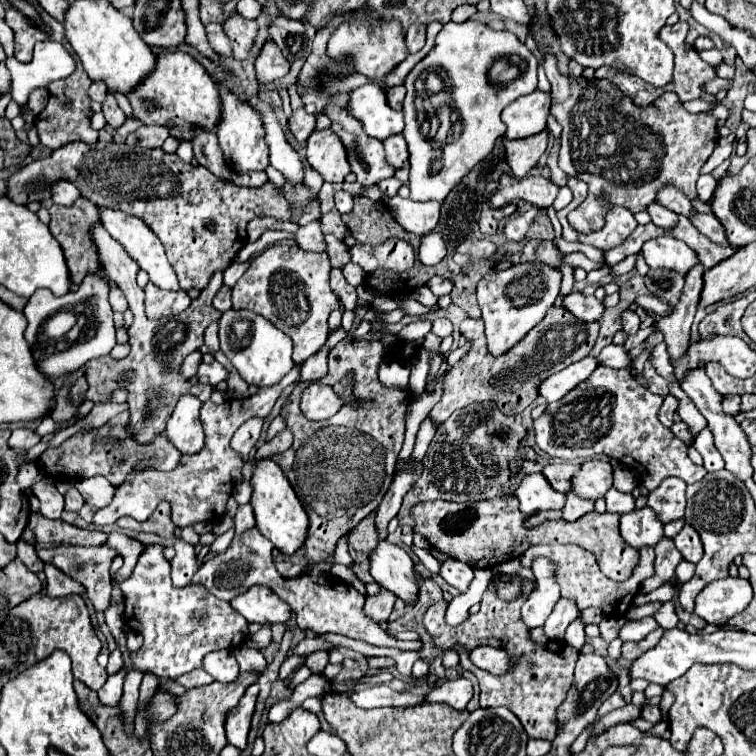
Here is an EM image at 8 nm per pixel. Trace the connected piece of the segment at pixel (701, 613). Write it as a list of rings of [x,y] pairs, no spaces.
[[[742,577],[710,581],[696,597],[696,615],[706,623],[724,625],[730,617],[742,613],[752,601],[752,585]]]

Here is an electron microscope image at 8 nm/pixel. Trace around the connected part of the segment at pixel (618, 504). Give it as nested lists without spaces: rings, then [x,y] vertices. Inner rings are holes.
[[[610,489],[605,495],[606,505],[608,505],[608,511],[612,513],[618,513],[623,515],[626,511],[630,511],[634,505],[630,505],[630,501],[634,501],[632,493],[622,493],[618,489]]]

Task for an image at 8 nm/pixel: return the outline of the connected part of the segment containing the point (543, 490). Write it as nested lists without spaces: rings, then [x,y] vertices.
[[[532,473],[524,477],[514,495],[520,499],[520,511],[524,515],[546,509],[562,509],[566,501],[566,495],[556,493],[552,485],[548,485],[546,477],[542,477],[542,473]]]

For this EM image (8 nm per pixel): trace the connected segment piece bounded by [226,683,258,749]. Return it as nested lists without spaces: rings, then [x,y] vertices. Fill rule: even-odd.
[[[252,683],[244,691],[238,705],[230,711],[230,715],[226,719],[228,743],[238,747],[238,749],[246,747],[246,739],[248,739],[248,731],[250,731],[250,719],[252,719],[254,705],[256,705],[256,695],[258,695],[258,683]]]

